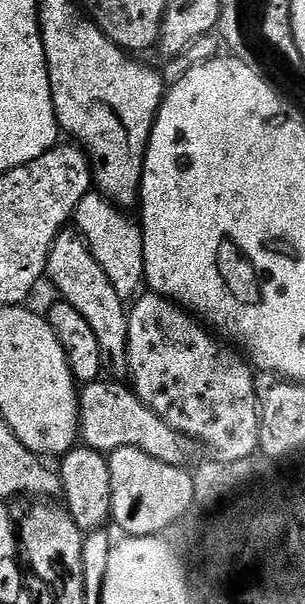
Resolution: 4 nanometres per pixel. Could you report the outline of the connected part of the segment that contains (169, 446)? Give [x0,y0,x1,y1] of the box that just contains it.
[78,380,183,467]

